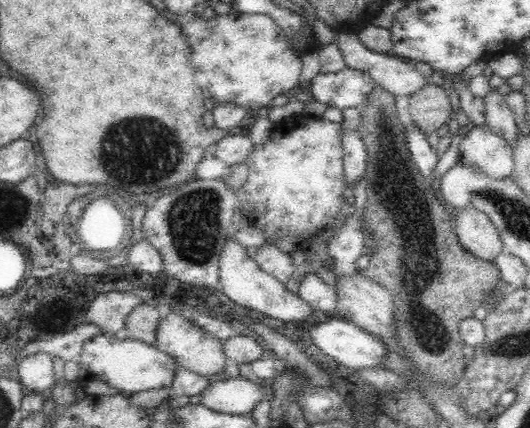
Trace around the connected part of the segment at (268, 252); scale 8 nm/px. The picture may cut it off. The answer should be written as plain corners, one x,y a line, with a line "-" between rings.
264,244
257,250
254,258
262,271
272,274
277,280
287,283
296,267
289,253
279,251
277,246

